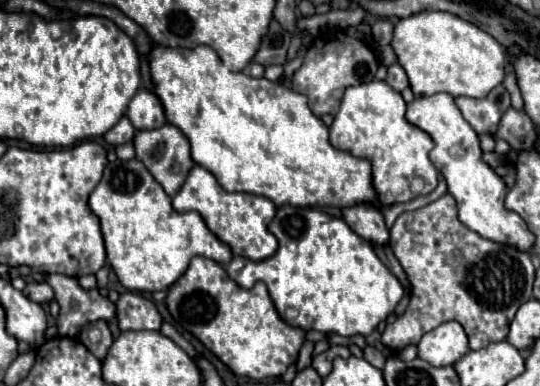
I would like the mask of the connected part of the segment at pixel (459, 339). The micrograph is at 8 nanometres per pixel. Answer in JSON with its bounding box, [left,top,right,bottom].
[417,321,467,367]

